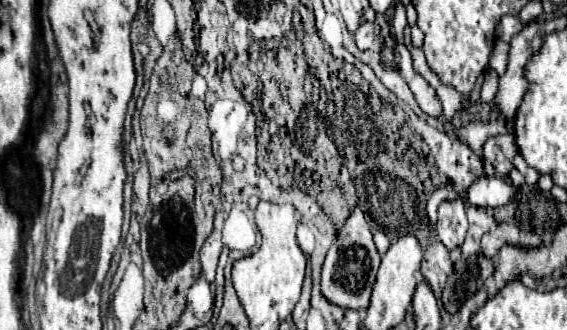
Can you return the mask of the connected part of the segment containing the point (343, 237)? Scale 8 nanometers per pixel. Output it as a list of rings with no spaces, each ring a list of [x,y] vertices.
[[[355,208],[345,226],[339,230],[335,244],[327,252],[323,272],[321,272],[321,294],[341,308],[353,308],[353,310],[365,310],[369,306],[371,288],[375,284],[375,276],[381,264],[381,256],[375,250],[371,228],[365,220],[365,214],[361,208]]]

